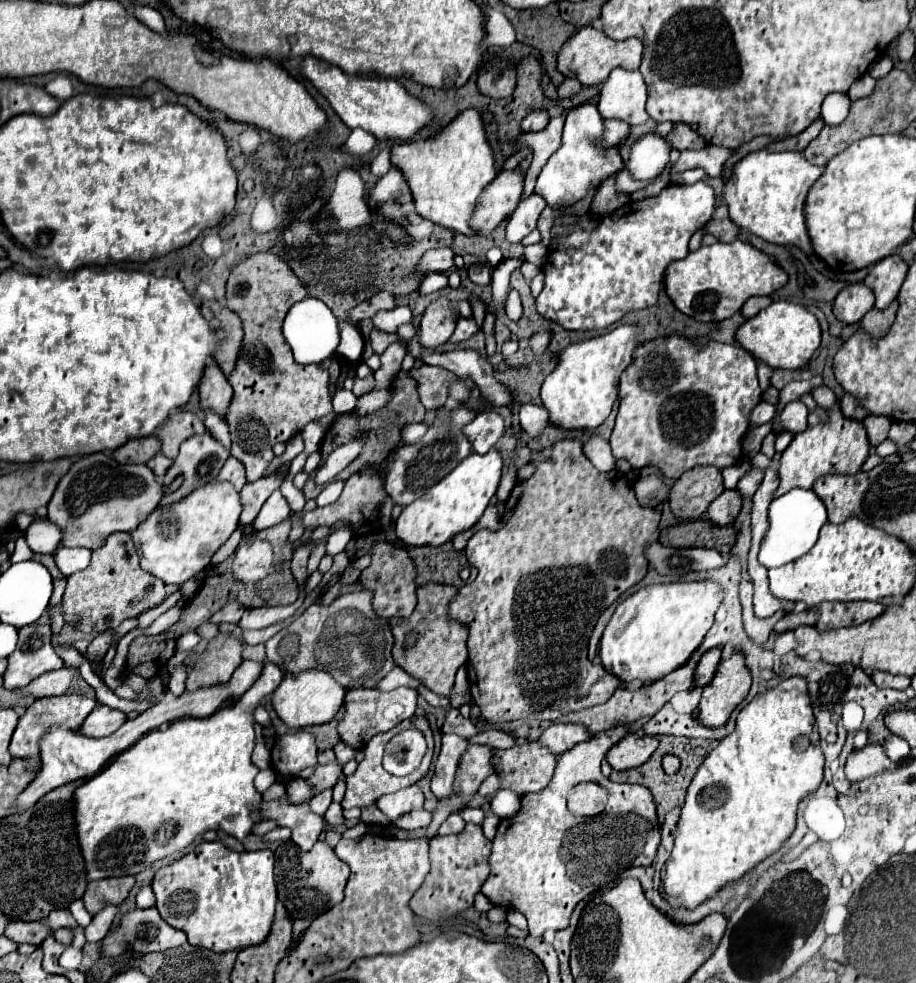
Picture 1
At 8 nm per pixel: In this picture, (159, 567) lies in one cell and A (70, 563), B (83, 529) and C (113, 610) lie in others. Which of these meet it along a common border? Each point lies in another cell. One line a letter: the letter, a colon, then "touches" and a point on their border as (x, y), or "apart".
A: apart
B: touches (144, 519)
C: touches (139, 562)

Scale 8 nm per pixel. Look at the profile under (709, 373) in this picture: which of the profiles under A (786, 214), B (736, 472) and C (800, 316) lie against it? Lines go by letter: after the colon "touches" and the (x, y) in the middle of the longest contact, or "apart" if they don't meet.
A: apart
B: touches (732, 465)
C: touches (745, 349)

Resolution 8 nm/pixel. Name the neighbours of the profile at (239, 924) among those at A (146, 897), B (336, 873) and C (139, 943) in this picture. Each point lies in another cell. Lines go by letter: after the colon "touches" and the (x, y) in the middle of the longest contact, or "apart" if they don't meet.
A: touches (153, 893)
B: touches (275, 876)
C: touches (169, 923)

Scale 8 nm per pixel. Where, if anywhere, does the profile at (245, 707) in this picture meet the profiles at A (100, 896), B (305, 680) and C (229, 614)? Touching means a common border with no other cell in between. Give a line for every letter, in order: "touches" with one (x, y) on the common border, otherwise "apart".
A: touches (112, 877)
B: touches (274, 689)
C: apart

